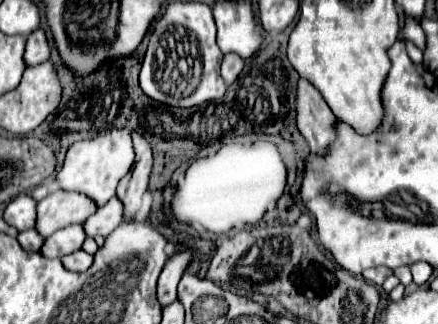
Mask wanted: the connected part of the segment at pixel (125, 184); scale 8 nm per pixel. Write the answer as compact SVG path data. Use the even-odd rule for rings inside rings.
M133 135L133 147L135 147L135 163L133 163L129 175L117 187L117 197L123 203L125 221L129 221L137 215L137 211L141 207L141 199L147 191L149 175L151 175L151 167L153 167L149 143L143 137Z

